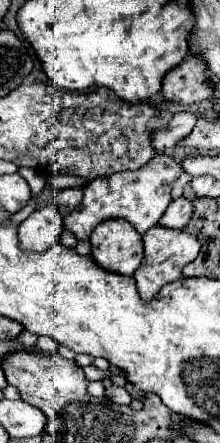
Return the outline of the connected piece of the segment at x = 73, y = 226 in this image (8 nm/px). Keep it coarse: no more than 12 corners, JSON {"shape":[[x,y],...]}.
{"shape":[[155,154],[139,170],[95,178],[65,230],[89,240],[123,218],[139,234],[159,222],[181,166]]}

